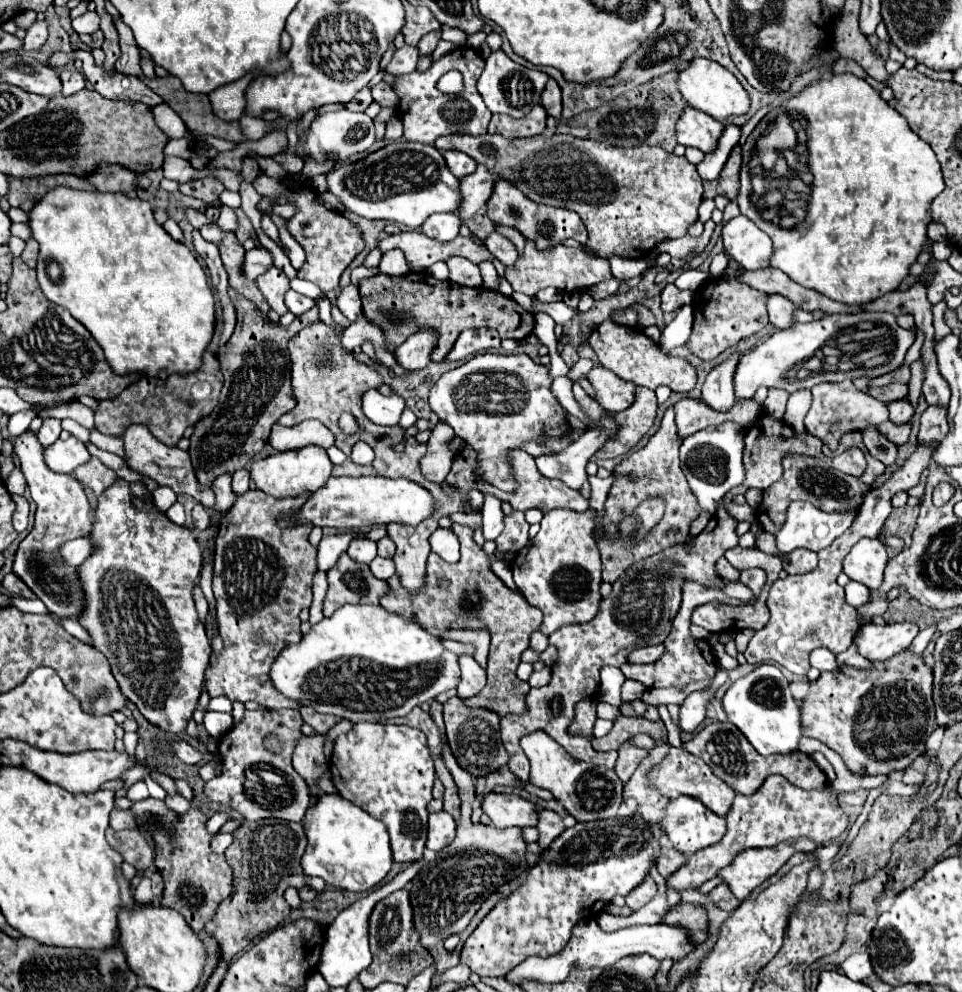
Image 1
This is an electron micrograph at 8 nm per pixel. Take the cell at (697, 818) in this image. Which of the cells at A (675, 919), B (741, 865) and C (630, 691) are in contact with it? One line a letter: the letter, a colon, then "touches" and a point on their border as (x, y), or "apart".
A: apart
B: apart
C: apart

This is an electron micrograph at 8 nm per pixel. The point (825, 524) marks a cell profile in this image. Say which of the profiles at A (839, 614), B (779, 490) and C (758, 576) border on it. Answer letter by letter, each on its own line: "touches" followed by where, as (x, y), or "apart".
A: touches (844, 532)
B: touches (815, 506)
C: apart

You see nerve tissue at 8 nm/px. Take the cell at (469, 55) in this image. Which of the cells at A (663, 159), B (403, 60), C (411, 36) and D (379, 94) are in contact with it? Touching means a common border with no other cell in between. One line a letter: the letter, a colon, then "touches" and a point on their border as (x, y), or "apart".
A: touches (459, 134)
B: touches (405, 74)
C: apart
D: touches (397, 98)

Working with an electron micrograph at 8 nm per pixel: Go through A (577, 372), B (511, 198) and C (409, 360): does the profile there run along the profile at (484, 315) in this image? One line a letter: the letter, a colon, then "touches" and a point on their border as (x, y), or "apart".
A: apart
B: apart
C: touches (415, 331)

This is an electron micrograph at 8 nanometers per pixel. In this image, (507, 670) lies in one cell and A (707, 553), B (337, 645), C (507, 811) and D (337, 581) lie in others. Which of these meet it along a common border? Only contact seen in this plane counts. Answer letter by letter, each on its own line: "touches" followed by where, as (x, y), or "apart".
A: touches (526, 707)
B: touches (409, 619)
C: apart
D: touches (387, 593)

